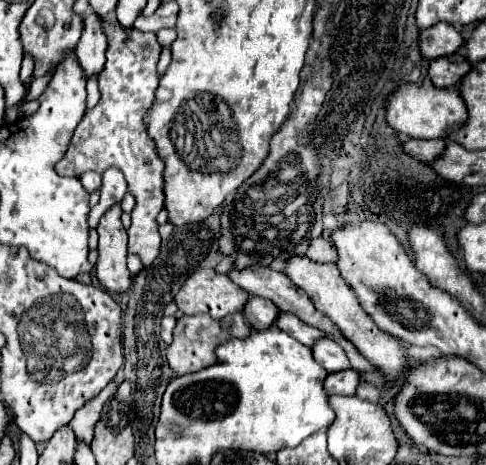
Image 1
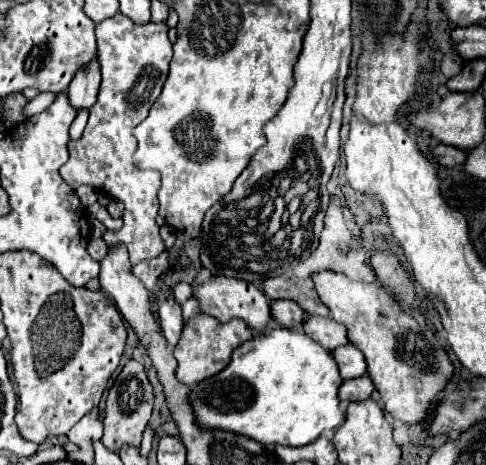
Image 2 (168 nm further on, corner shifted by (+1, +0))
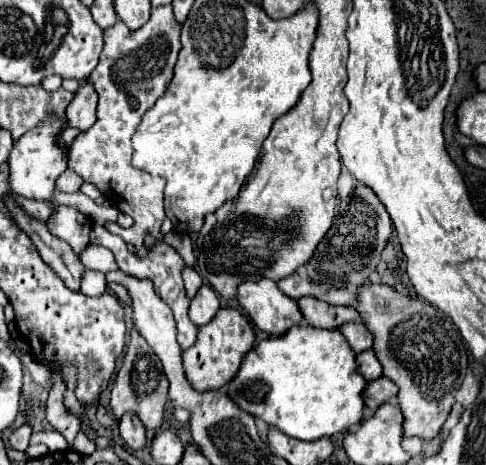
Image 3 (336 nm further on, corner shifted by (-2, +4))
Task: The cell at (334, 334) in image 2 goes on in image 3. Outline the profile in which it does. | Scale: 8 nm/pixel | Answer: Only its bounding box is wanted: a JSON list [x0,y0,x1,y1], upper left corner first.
[340,319,372,353]

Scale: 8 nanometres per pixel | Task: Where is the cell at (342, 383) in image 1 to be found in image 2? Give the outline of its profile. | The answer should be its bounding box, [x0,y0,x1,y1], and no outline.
[339,375,373,407]

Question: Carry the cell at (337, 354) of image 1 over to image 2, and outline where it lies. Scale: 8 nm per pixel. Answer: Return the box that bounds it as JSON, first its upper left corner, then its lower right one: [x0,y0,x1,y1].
[331,345,367,379]

